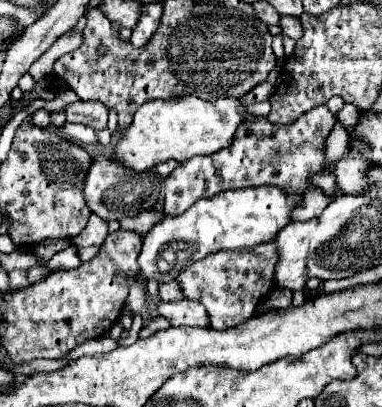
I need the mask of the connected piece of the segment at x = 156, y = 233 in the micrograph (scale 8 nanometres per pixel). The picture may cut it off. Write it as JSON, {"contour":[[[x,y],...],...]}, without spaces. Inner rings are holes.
{"contour":[[[263,185],[243,191],[223,191],[209,199],[199,199],[181,215],[167,215],[151,231],[143,235],[143,247],[139,253],[139,275],[149,281],[167,283],[191,263],[221,249],[255,247],[263,241],[273,241],[277,231],[289,223],[289,215],[295,205],[301,203],[299,195],[287,195],[279,187]]]}

